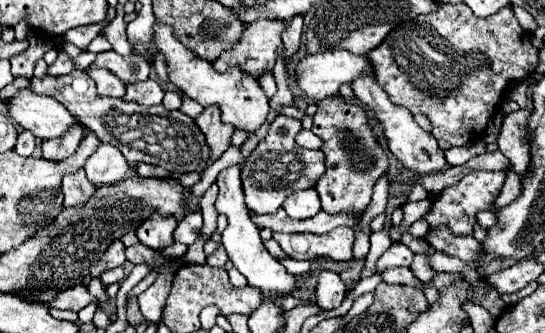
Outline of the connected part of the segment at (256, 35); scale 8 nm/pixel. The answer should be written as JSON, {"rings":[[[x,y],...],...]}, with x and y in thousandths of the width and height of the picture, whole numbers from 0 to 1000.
{"rings":[[[466,60],[451,72],[444,114],[422,150],[407,156],[393,180],[393,204],[415,216],[429,192],[444,192],[451,216],[477,228],[484,210],[499,210],[506,186],[506,138],[517,126],[514,102],[525,66],[514,60]]]}

